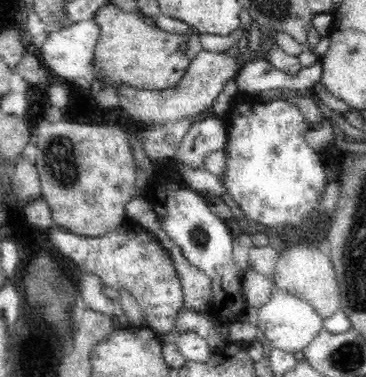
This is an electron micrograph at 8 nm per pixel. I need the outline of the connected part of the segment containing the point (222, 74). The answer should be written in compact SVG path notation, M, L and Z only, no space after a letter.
M202 50L196 60L190 64L188 72L184 74L184 78L178 82L178 86L164 90L164 92L144 92L144 90L136 90L132 86L120 84L118 86L118 100L120 100L120 108L124 110L124 116L128 120L132 120L136 126L140 128L160 128L166 124L174 124L178 120L202 114L206 110L212 110L212 102L214 98L222 92L222 86L230 80L230 78L238 78L240 70L240 56L230 58L226 52L208 52Z

